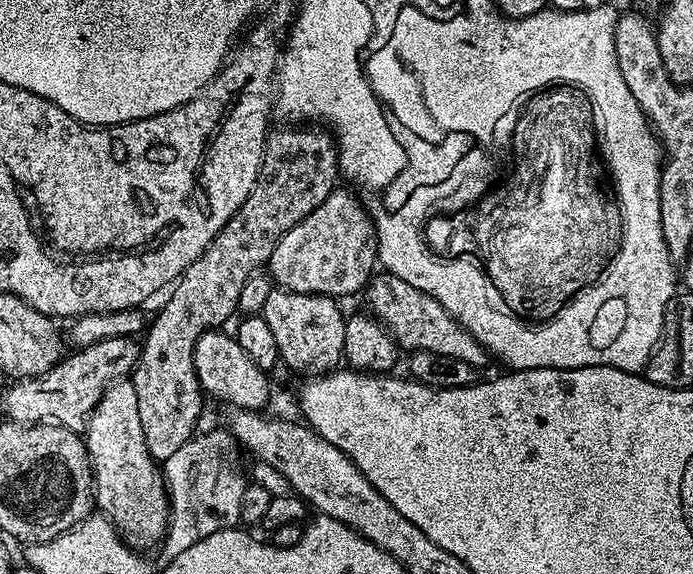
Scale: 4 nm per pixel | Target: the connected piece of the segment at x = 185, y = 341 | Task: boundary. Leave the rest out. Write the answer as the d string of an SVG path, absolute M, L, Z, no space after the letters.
M320 126L284 127L288 128L269 131L264 142L264 161L246 202L242 202L230 222L218 230L210 246L175 281L168 301L157 316L151 317L146 329L130 379L134 394L138 394L142 434L157 462L170 458L197 431L196 423L206 401L206 393L194 370L194 346L198 338L204 332L219 329L232 315L237 315L246 278L261 271L274 254L274 246L306 214L318 210L337 187L338 149L333 133Z

